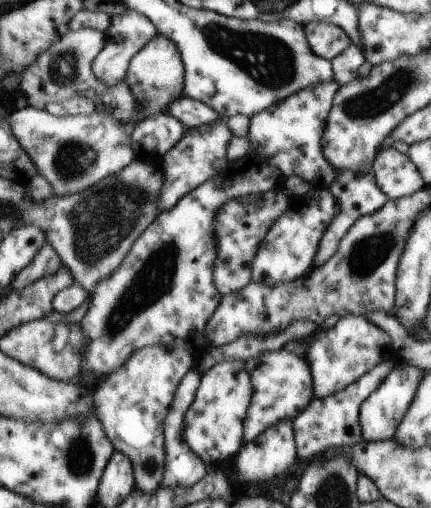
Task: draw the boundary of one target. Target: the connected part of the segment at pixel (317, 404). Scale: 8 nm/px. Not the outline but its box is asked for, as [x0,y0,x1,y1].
[292,356,397,463]

